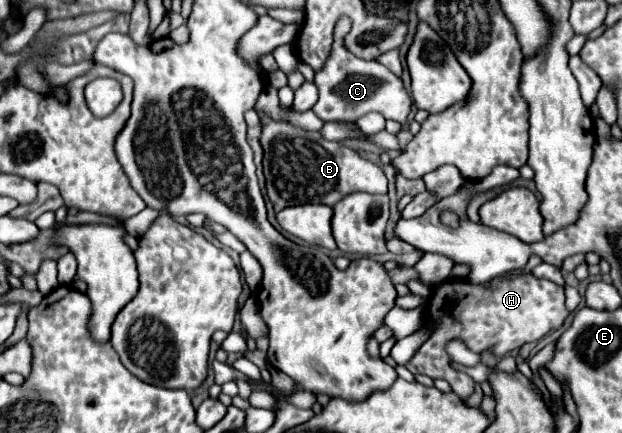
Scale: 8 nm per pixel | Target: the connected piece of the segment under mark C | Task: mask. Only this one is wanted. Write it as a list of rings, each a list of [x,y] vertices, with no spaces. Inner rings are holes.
[[[343,16],[338,20],[334,29],[334,44],[330,58],[326,60],[324,68],[316,72],[314,84],[318,86],[320,98],[314,104],[314,112],[324,122],[356,122],[368,112],[378,112],[386,120],[392,118],[400,124],[406,122],[406,116],[410,114],[412,100],[404,88],[404,82],[392,74],[388,68],[384,68],[380,62],[366,62],[362,58],[356,58],[344,48],[344,36],[350,31],[351,20]]]

